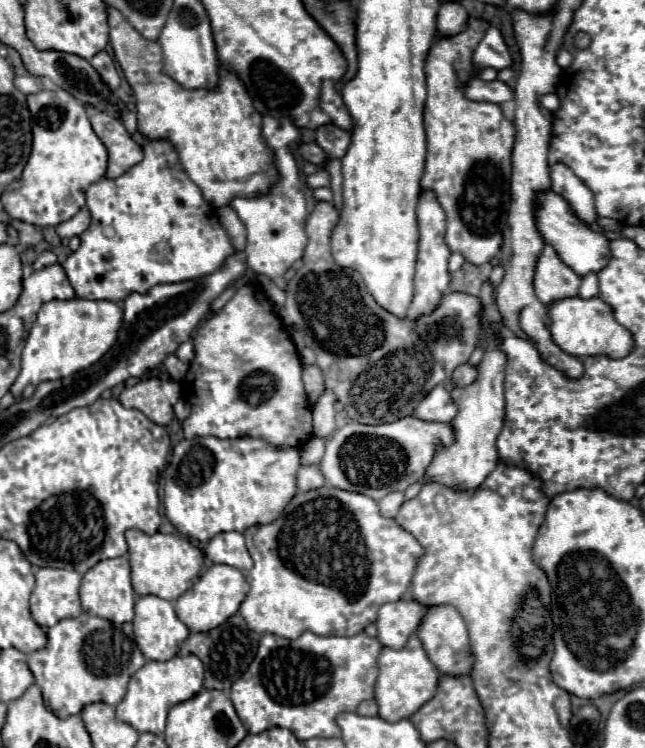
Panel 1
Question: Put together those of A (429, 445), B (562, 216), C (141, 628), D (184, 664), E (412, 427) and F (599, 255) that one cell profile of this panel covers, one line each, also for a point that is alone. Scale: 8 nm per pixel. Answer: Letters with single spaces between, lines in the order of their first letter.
A E
B F
C
D

